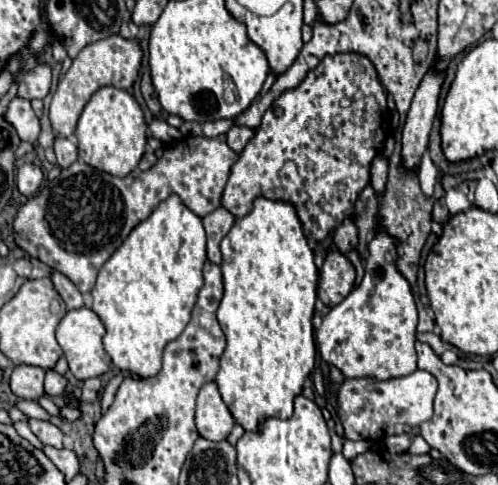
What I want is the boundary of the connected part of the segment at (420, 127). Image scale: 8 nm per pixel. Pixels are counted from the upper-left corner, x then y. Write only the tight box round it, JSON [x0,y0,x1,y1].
[402,71,444,167]

